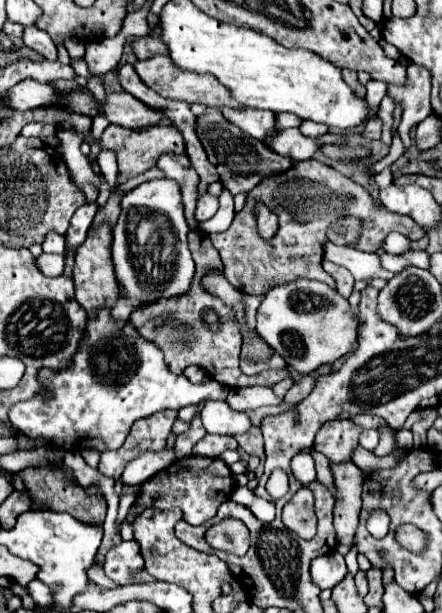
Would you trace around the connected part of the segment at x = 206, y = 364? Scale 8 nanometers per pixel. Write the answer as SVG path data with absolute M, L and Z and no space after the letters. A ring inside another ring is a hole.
M198 230L190 232L190 252L196 264L194 282L190 290L182 294L182 298L160 298L158 302L150 302L150 306L138 306L132 310L128 322L138 328L138 334L148 342L154 342L164 352L164 362L174 374L182 374L186 366L200 366L210 378L216 382L230 386L230 388L244 388L244 386L268 386L272 388L276 382L288 376L288 370L266 370L258 376L246 376L238 366L238 354L242 346L240 326L234 320L234 312L230 306L222 304L218 298L210 296L200 288L200 278L208 268L218 268L223 271L218 251L213 247L208 234ZM212 310L218 316L212 316Z

